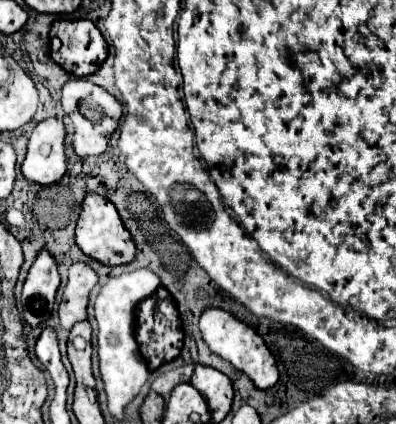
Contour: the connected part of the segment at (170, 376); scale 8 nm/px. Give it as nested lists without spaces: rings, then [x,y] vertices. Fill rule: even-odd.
[[[182,365],[182,367],[178,367],[178,369],[166,371],[166,373],[162,373],[160,377],[154,379],[152,389],[154,389],[156,393],[160,393],[164,399],[168,399],[170,391],[172,391],[176,385],[180,385],[180,383],[188,383],[190,377],[192,377],[192,373],[194,373],[194,365]]]

